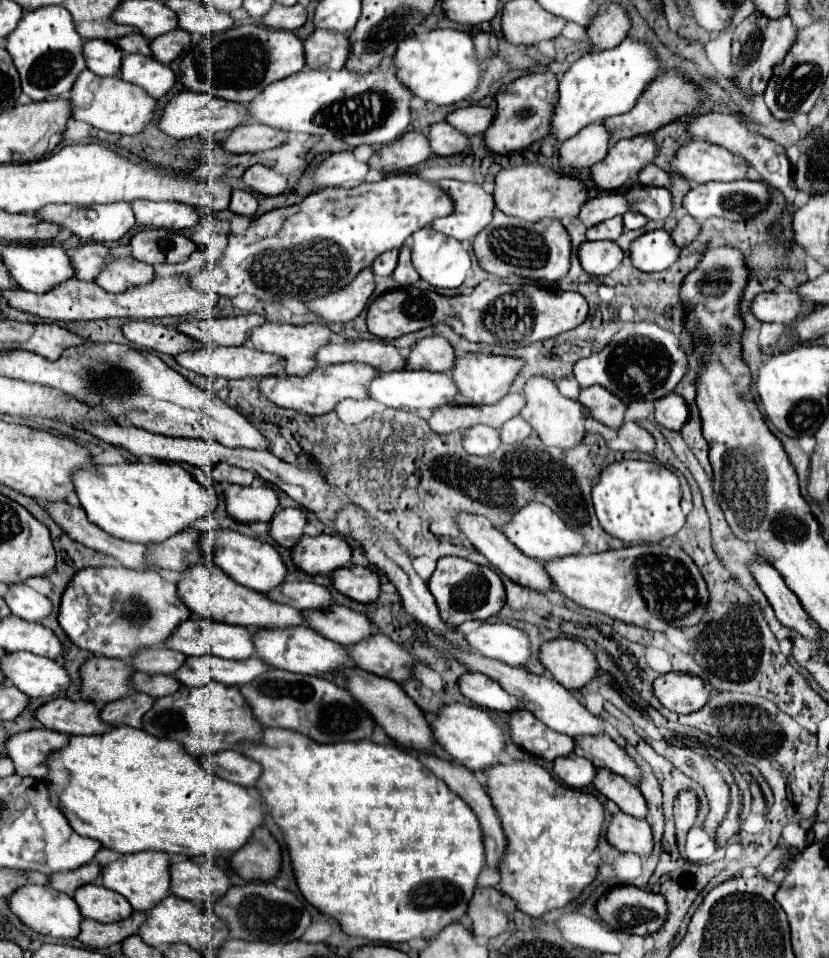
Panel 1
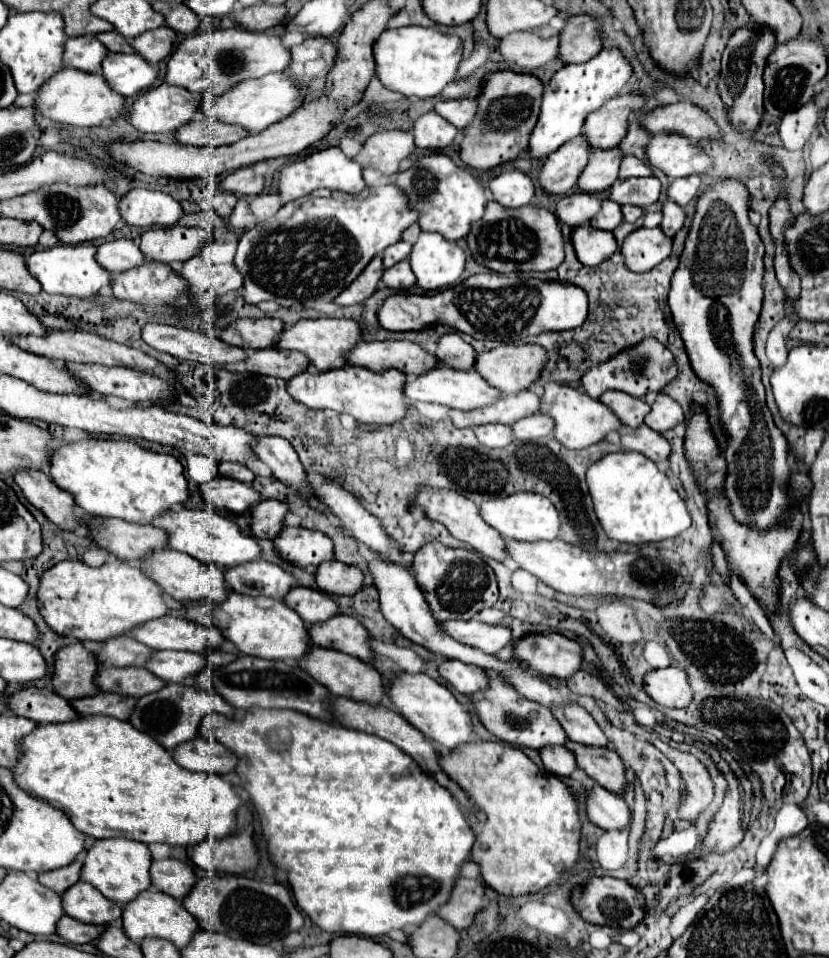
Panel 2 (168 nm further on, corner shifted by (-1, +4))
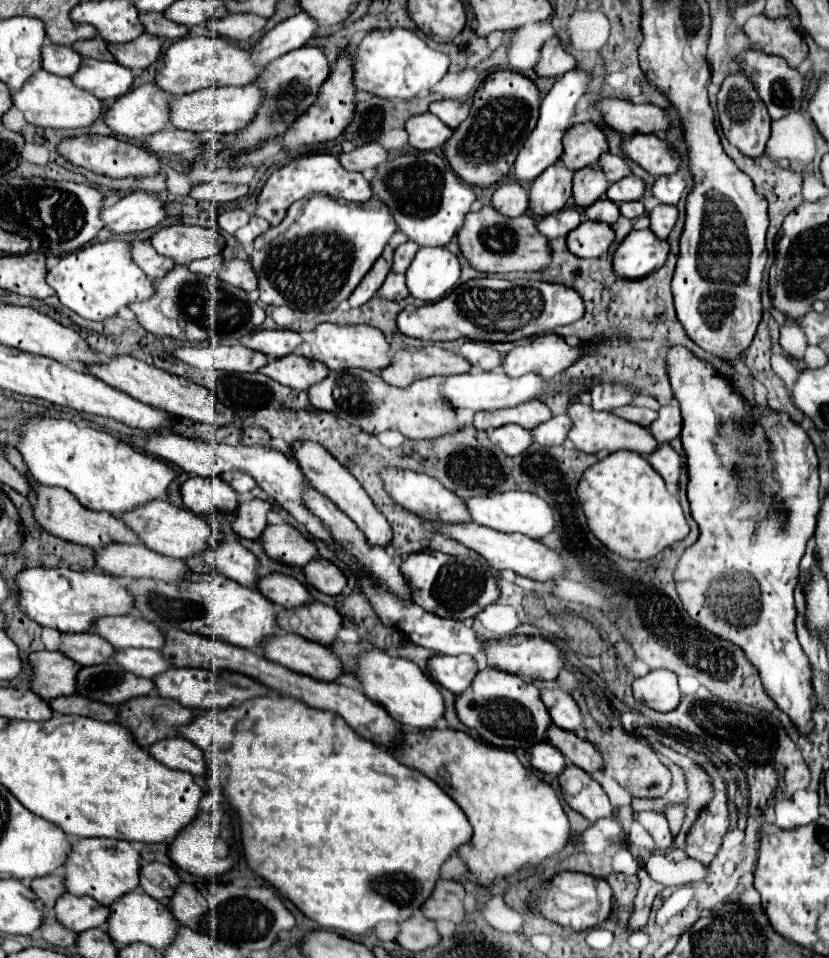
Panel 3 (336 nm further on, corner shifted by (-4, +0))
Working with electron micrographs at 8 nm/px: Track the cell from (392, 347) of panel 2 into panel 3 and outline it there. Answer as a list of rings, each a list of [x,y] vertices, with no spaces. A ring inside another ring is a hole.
[[[426,346],[426,348],[404,348],[398,350],[390,364],[380,370],[384,382],[392,386],[406,388],[414,380],[430,378],[430,376],[452,376],[470,372],[470,364],[444,348]]]

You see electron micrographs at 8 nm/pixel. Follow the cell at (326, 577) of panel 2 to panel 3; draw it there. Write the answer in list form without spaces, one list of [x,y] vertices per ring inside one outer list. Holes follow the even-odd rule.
[[[316,558],[316,560],[308,562],[304,572],[306,572],[308,582],[316,590],[320,590],[324,594],[330,594],[330,596],[340,596],[344,592],[346,584],[348,584],[344,572],[336,564],[328,562],[324,558]]]

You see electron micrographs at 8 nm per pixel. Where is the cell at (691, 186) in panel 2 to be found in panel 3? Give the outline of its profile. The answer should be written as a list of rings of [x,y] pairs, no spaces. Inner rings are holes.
[[[672,174],[672,176],[660,176],[656,184],[652,186],[652,194],[662,202],[662,204],[678,204],[682,194],[686,190],[686,182],[682,176]]]

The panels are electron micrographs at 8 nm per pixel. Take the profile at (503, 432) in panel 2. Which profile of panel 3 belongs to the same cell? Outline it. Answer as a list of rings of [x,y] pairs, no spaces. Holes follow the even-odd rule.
[[[506,424],[506,426],[494,428],[488,432],[488,438],[492,440],[492,444],[502,448],[504,454],[520,454],[532,442],[530,430],[526,430],[518,424]]]

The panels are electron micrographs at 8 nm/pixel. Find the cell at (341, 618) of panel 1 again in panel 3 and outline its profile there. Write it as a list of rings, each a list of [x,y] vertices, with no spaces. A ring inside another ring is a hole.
[[[276,572],[266,574],[260,580],[258,590],[260,590],[260,594],[264,594],[268,600],[272,600],[274,604],[278,604],[282,608],[300,608],[300,606],[314,602],[314,598],[306,590],[306,586],[286,574],[276,574]]]

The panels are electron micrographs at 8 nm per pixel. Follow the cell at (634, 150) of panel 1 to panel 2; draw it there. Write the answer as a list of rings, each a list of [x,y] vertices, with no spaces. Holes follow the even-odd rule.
[[[619,148],[593,150],[585,170],[581,172],[581,176],[577,180],[577,186],[583,192],[591,192],[591,194],[609,190],[611,184],[617,180],[621,158],[623,158],[623,154]]]

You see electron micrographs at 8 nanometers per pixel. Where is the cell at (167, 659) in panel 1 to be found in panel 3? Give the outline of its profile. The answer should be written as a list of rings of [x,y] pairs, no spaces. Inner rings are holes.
[[[88,632],[88,634],[62,634],[60,652],[64,652],[82,666],[96,666],[110,662],[112,656],[116,654],[116,648],[96,632]]]

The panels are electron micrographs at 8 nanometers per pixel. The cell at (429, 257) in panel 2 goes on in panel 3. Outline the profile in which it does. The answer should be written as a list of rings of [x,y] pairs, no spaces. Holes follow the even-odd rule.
[[[422,246],[406,272],[410,294],[424,302],[440,300],[448,290],[456,286],[458,278],[458,258],[448,248],[440,246]]]

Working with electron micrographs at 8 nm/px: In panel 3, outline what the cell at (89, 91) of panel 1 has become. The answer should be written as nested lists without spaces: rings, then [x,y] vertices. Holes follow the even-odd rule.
[[[38,70],[36,76],[32,76],[20,92],[14,92],[12,102],[24,114],[26,122],[42,128],[84,128],[94,124],[104,114],[102,102],[92,96],[92,92],[76,88],[72,78],[56,76],[46,70]]]

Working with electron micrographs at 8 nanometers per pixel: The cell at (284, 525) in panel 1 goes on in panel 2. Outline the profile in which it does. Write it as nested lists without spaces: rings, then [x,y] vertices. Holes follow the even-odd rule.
[[[261,500],[251,508],[251,532],[257,538],[273,540],[283,528],[283,516],[287,506],[279,500]]]

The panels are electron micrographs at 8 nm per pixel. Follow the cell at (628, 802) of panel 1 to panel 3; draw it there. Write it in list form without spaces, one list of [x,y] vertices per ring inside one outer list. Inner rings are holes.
[[[552,726],[548,730],[548,740],[578,768],[582,768],[586,774],[594,776],[596,772],[602,770],[604,758],[602,752],[588,740],[576,736],[574,732],[566,732],[560,730],[556,726]]]

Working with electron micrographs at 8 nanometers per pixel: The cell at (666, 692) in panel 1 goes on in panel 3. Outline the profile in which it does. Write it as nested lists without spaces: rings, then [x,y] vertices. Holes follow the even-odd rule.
[[[652,670],[646,676],[638,678],[632,688],[636,700],[644,700],[646,706],[658,712],[676,710],[682,700],[678,676],[670,670]]]

